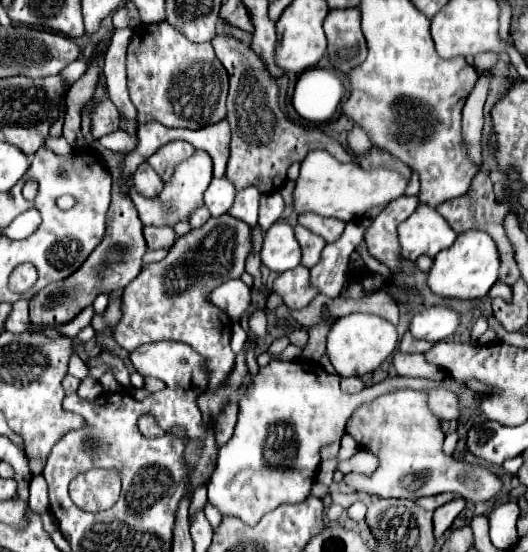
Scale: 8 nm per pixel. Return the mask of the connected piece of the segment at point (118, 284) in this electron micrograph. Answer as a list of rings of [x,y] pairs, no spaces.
[[[100,153],[102,161],[108,165],[112,177],[114,177],[114,193],[112,193],[112,203],[106,213],[106,235],[100,241],[100,245],[90,253],[90,257],[80,265],[78,271],[68,275],[68,279],[50,283],[48,287],[42,289],[42,303],[40,303],[40,293],[36,293],[30,299],[30,321],[36,325],[64,325],[72,321],[84,307],[92,305],[92,301],[102,293],[118,293],[122,291],[140,271],[142,271],[142,255],[146,253],[146,241],[142,235],[142,221],[138,219],[136,207],[130,201],[128,195],[120,193],[120,171],[118,163],[122,159],[122,153]]]

